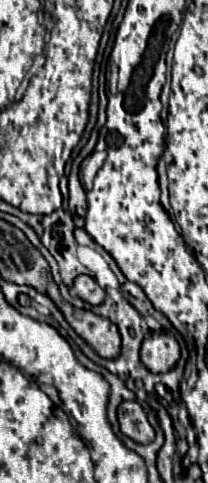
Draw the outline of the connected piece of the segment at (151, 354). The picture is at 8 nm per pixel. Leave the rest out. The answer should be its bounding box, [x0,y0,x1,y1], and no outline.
[140,331,180,373]

